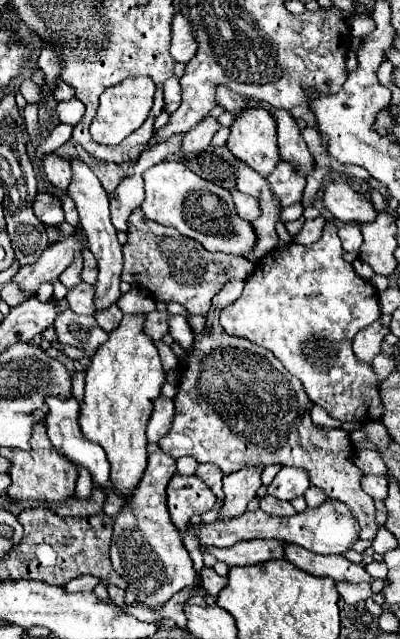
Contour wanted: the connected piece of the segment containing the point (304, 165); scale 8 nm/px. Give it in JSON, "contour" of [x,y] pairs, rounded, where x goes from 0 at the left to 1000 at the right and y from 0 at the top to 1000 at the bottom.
{"contour":[[[708,171],[688,174],[683,180],[693,186],[703,249],[713,249],[728,261],[738,261],[748,274],[773,277],[783,271],[783,264],[788,264],[788,249],[778,246],[738,186]]]}

